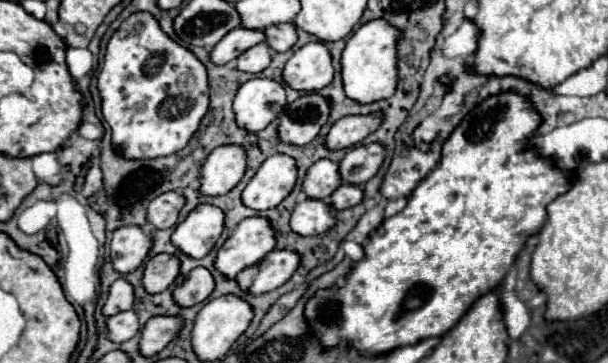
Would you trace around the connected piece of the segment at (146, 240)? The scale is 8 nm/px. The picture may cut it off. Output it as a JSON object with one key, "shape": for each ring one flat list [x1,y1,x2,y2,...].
{"shape":[[138,225,120,227,114,231,112,237,112,263,114,269,122,275,132,273,142,265,142,261,148,257,154,241,150,235,144,233]]}

